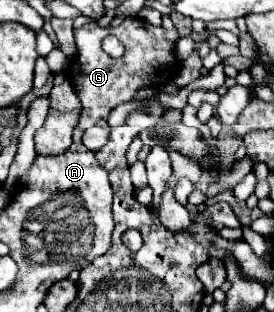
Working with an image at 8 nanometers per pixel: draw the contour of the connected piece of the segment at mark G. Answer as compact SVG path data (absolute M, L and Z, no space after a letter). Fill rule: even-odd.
M125 18L123 24L117 28L111 28L111 26L101 28L97 22L89 22L75 30L75 42L77 42L77 56L73 58L67 78L83 102L83 112L79 118L79 126L83 130L95 126L101 118L107 120L109 112L123 102L131 102L133 94L139 88L169 80L175 74L179 64L175 54L175 44L165 40L163 28L151 26L143 18L139 20ZM109 34L115 34L123 42L125 46L123 58L111 58L103 52L101 40Z

